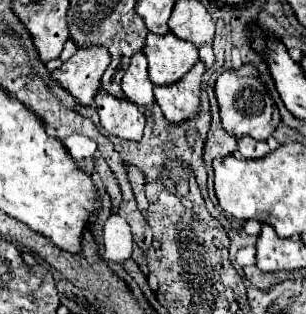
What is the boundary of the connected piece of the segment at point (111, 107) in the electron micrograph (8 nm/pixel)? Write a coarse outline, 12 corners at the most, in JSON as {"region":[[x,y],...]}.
{"region":[[99,92],[101,126],[129,142],[143,138],[145,116],[133,102]]}

